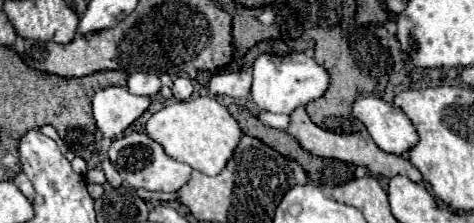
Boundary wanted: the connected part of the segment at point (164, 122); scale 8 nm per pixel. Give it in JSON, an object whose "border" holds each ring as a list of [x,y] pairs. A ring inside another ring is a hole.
{"border":[[[208,95],[192,101],[178,101],[160,109],[148,119],[146,133],[160,143],[172,159],[188,163],[192,169],[206,175],[218,175],[226,167],[226,161],[232,157],[238,141],[244,135],[228,109]]]}

